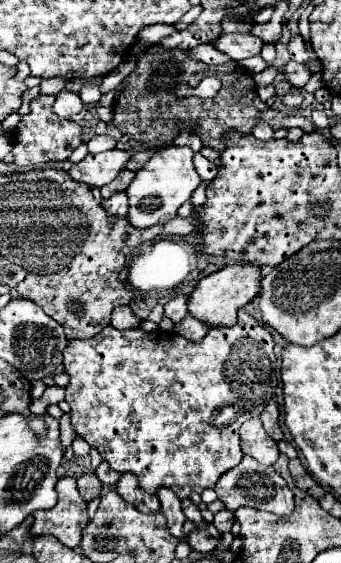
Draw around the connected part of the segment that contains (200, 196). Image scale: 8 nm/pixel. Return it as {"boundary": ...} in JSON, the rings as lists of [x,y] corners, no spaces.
{"boundary":[[[202,181],[203,183],[193,192],[190,202],[193,206],[200,210],[202,206],[204,206],[204,202],[206,202],[206,192],[205,190],[212,184],[213,181]]]}

